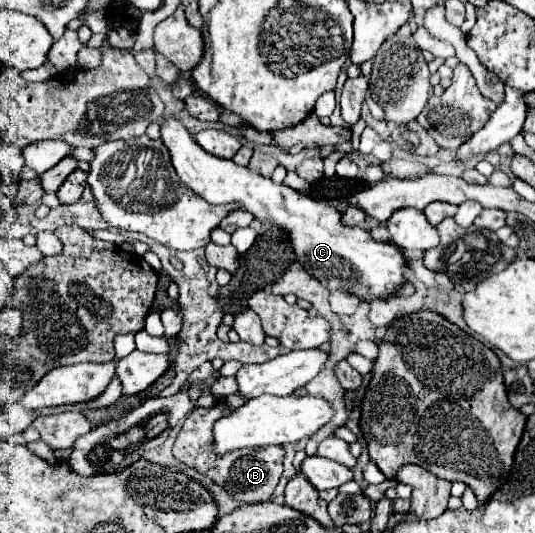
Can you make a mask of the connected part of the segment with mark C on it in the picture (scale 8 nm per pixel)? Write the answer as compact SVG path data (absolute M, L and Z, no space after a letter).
M170 118L160 126L162 142L172 156L172 166L190 190L210 204L240 204L242 210L250 212L256 220L282 228L292 242L296 260L318 282L324 282L330 292L342 290L360 300L374 302L396 296L396 292L406 284L408 258L396 244L378 242L360 226L346 226L342 222L342 212L330 204L312 200L284 184L274 184L270 178L238 166L232 160L204 152L178 120Z

